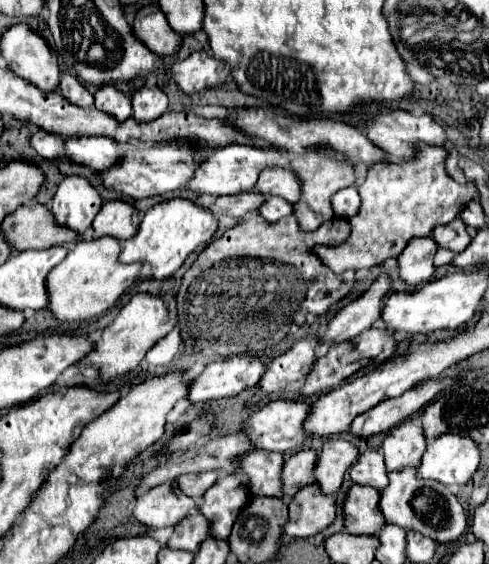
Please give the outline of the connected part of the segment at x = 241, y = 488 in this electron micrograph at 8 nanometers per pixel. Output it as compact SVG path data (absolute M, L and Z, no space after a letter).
M232 473L228 477L220 477L210 491L204 493L198 511L208 519L212 537L228 539L238 513L250 499L246 483L248 481L242 473Z

